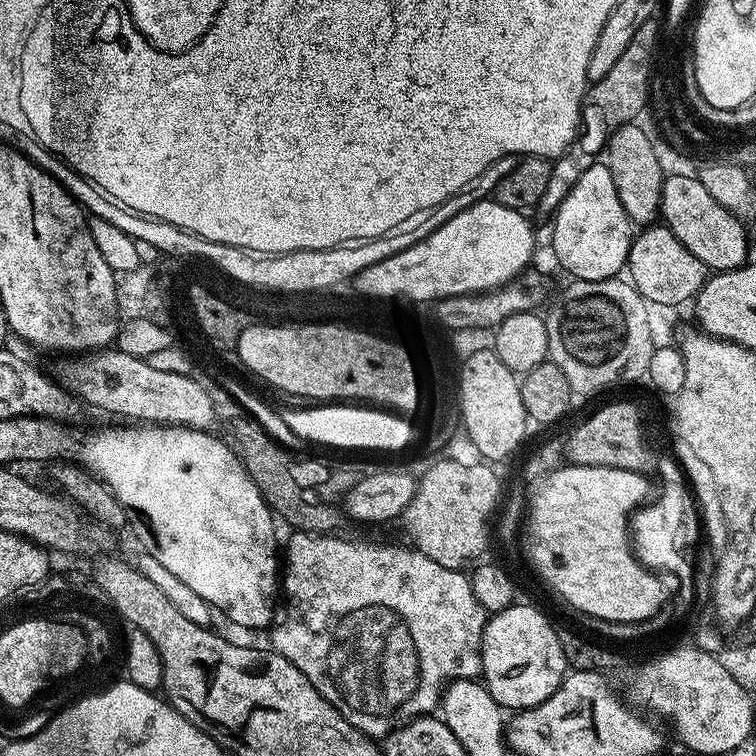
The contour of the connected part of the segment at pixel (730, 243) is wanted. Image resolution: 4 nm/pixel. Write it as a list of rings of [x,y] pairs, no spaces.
[[[665,175],[659,215],[663,227],[669,228],[674,238],[678,238],[678,242],[682,242],[682,246],[686,246],[686,250],[690,250],[690,254],[694,254],[694,258],[698,258],[713,273],[741,268],[749,259],[745,221],[718,206],[718,202],[714,202],[714,197],[706,191],[702,182],[696,180],[695,175]]]

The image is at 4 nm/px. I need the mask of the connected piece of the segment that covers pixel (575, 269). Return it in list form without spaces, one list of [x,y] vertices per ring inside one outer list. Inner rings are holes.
[[[594,162],[586,174],[574,182],[570,194],[554,210],[556,221],[552,224],[552,248],[556,251],[556,260],[569,272],[569,277],[577,280],[610,280],[619,277],[625,271],[634,239],[634,225],[628,219],[626,210],[614,190],[614,178],[610,178],[607,163]]]

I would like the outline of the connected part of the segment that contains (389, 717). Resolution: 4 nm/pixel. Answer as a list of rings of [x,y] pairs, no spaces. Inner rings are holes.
[[[299,530],[291,533],[293,536],[288,540],[288,553],[282,556],[282,600],[284,596],[284,617],[273,623],[270,628],[272,632],[271,647],[282,658],[286,658],[360,732],[373,738],[388,736],[396,728],[417,716],[426,716],[435,713],[440,707],[440,697],[444,689],[453,680],[471,680],[481,675],[480,670],[480,643],[486,623],[484,607],[474,598],[471,579],[463,571],[438,566],[426,554],[417,552],[415,547],[399,548],[396,544],[371,544],[368,540],[347,540],[341,534],[313,534]]]

